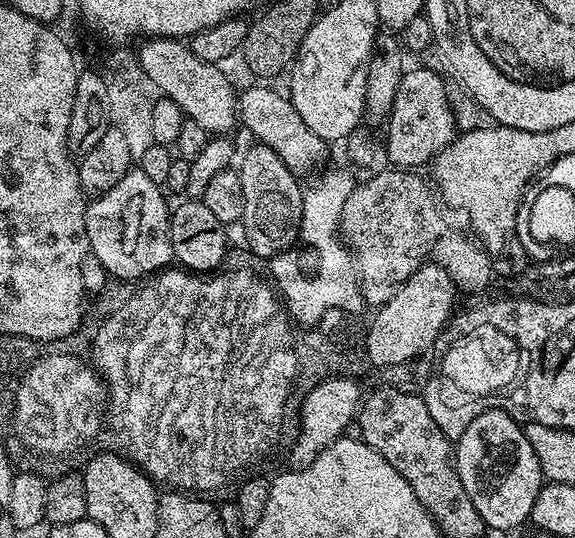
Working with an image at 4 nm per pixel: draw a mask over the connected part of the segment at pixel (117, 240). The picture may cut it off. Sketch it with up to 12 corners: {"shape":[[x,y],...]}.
{"shape":[[132,170],[87,207],[111,277],[171,263],[163,189]]}

